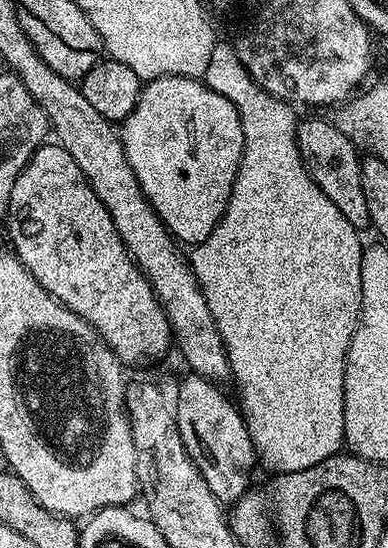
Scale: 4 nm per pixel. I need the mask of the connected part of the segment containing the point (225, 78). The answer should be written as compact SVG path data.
M214 44L203 80L207 87L211 87L211 91L222 93L227 99L231 99L231 103L239 111L239 119L243 123L243 155L225 213L219 219L215 231L211 231L211 235L192 250L193 274L197 276L197 282L201 285L207 307L211 307L211 315L215 319L217 330L225 344L225 350L229 356L229 371L232 380L234 382L237 380L237 393L241 396L239 408L244 416L245 426L249 429L253 448L260 464L262 461L267 468L274 469L272 472L277 475L303 471L307 467L315 467L315 463L323 463L323 459L342 452L346 444L345 360L349 354L349 344L353 333L357 329L357 320L361 318L362 234L351 223L347 223L347 218L340 213L339 207L335 207L335 203L331 203L331 199L323 195L323 191L319 189L315 179L309 173L301 147L297 144L299 116L297 117L296 111L293 110L296 108L290 102L280 101L278 97L273 97L267 91L263 91L263 87L259 87L259 83L251 79L247 67L243 67L232 44Z

